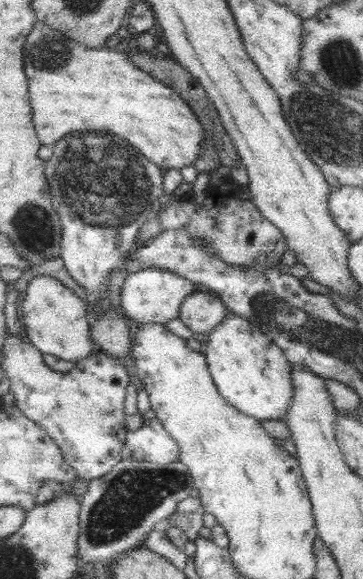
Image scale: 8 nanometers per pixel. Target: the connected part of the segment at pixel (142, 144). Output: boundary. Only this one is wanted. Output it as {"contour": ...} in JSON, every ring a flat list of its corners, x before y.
{"contour":[[41,20,30,34,26,54,31,103,34,104,35,125,42,144,55,146,61,138,75,130,105,130,131,142,147,158,163,168,181,170,185,166,194,165,202,157,209,136,205,122,199,119,198,112,176,88,137,67,131,61,130,54,117,52,115,48,88,48]]}

